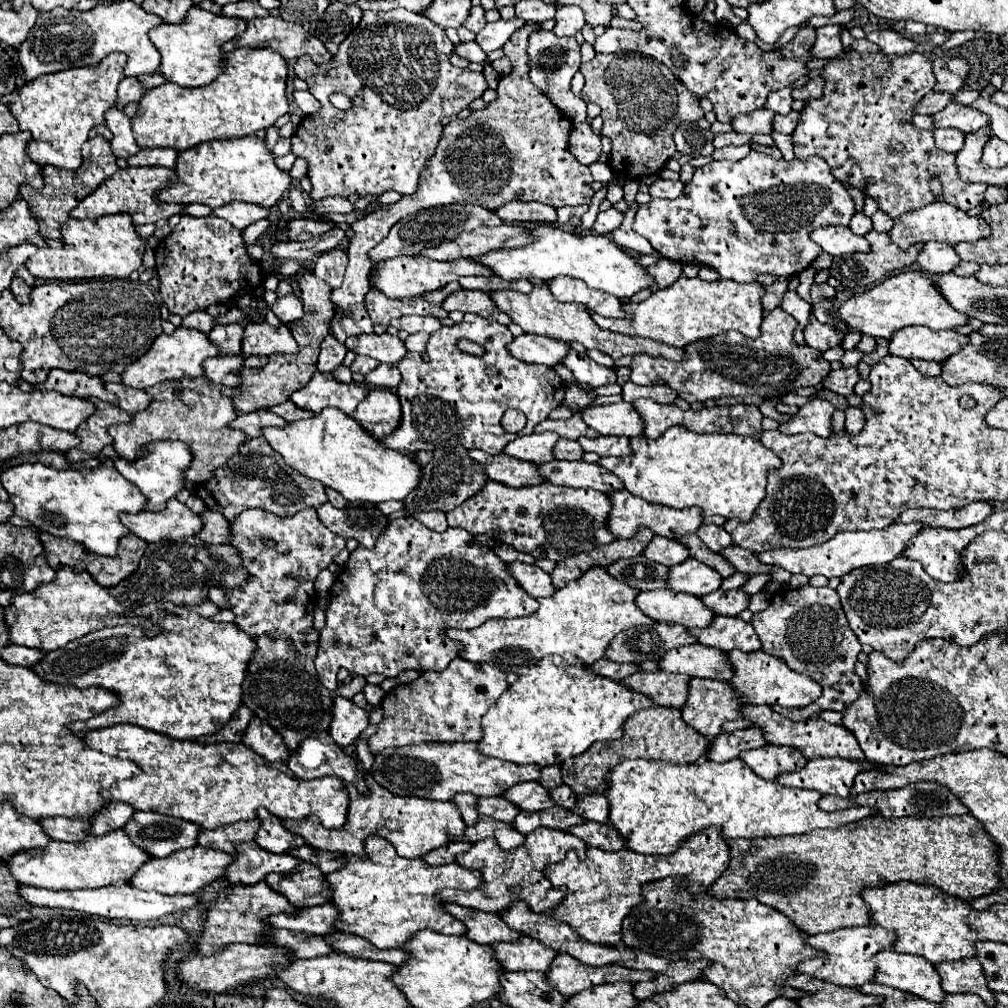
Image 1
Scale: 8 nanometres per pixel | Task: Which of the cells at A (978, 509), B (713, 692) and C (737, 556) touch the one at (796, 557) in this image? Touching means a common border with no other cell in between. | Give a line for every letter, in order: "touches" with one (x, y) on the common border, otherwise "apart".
A: touches (913, 520)
B: apart
C: touches (763, 561)

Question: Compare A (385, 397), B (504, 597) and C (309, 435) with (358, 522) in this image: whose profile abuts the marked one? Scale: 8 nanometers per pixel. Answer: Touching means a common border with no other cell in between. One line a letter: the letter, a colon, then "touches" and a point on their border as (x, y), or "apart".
A: apart
B: touches (377, 541)
C: touches (361, 500)

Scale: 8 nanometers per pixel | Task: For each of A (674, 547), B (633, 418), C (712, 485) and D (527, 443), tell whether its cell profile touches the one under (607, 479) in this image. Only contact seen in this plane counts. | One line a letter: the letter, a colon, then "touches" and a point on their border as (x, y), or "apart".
A: apart
B: apart
C: touches (613, 474)
D: touches (547, 462)

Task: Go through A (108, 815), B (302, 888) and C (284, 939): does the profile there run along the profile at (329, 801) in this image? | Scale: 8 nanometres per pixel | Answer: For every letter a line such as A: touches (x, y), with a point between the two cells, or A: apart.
A: touches (125, 803)
B: apart
C: apart

